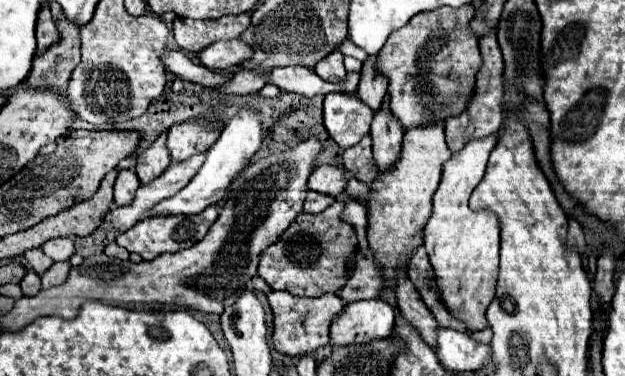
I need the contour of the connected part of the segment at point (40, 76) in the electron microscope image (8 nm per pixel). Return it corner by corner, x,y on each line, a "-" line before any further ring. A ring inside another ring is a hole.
60,17
58,31
60,41
52,45
44,55
34,59
30,77
26,79
30,87
52,87
66,91
70,73
80,63
80,33
76,25
66,21
66,17

